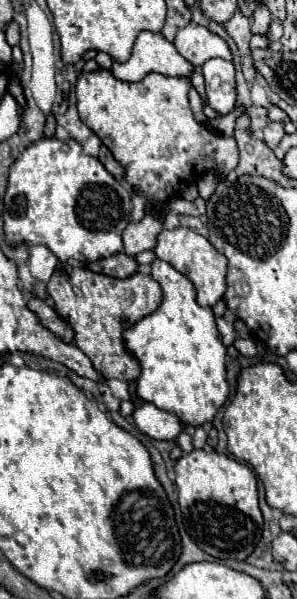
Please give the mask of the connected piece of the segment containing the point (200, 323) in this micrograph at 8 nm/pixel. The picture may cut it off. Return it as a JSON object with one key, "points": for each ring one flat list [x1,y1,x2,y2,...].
{"points":[[155,259,151,263,151,277,161,285,163,301,157,311,123,333,125,349,141,365,137,395,167,413,175,413,185,427,201,427,213,421,217,409,229,397,225,345,221,343,211,307,197,305,193,283,185,275,169,263]]}

